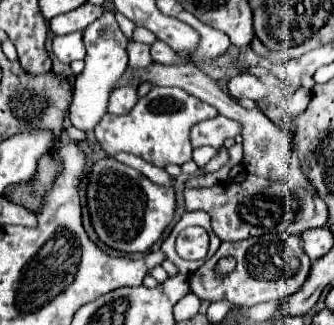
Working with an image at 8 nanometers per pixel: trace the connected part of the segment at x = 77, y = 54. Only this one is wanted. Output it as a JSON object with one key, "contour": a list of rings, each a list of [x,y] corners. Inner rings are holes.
{"contour":[[[75,32],[75,34],[65,34],[65,36],[57,36],[53,40],[53,46],[51,46],[53,54],[69,64],[69,62],[75,62],[75,60],[83,60],[85,58],[85,46],[83,46],[83,34],[81,32]]]}

